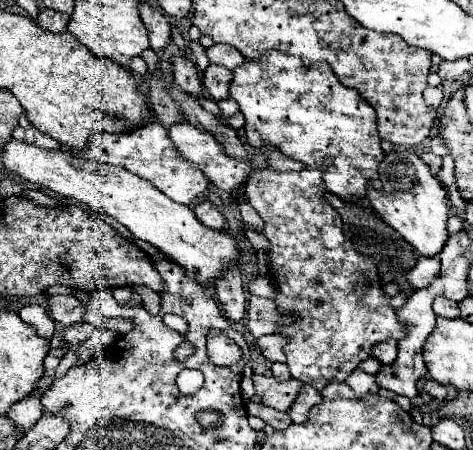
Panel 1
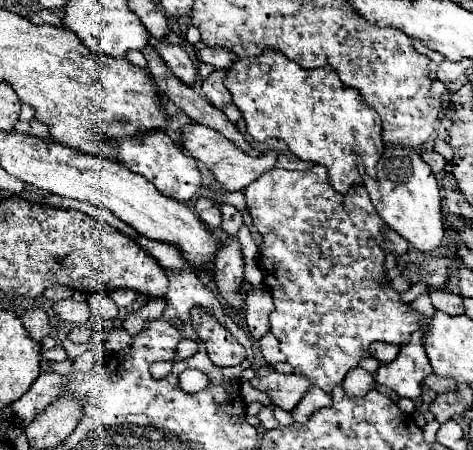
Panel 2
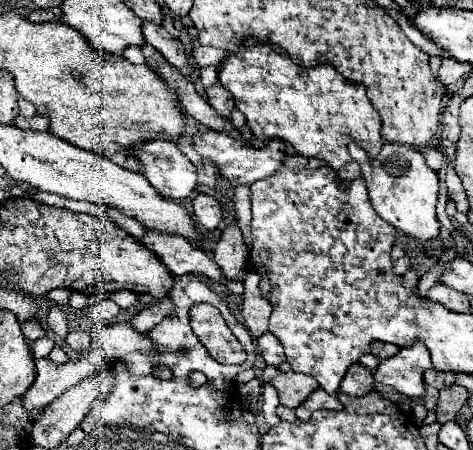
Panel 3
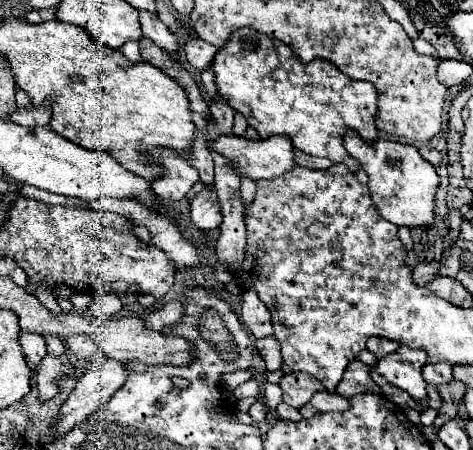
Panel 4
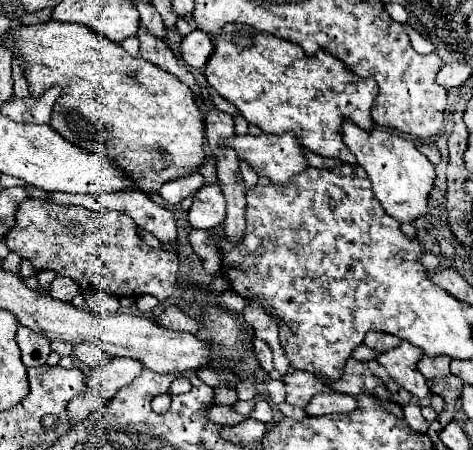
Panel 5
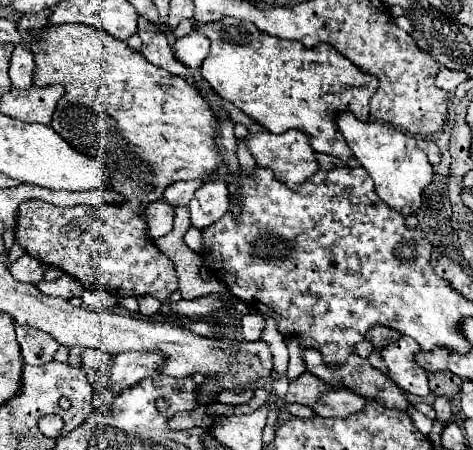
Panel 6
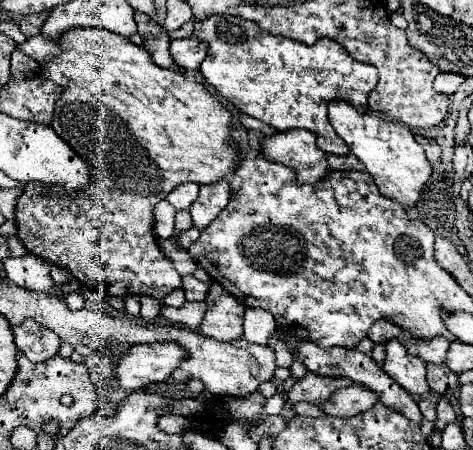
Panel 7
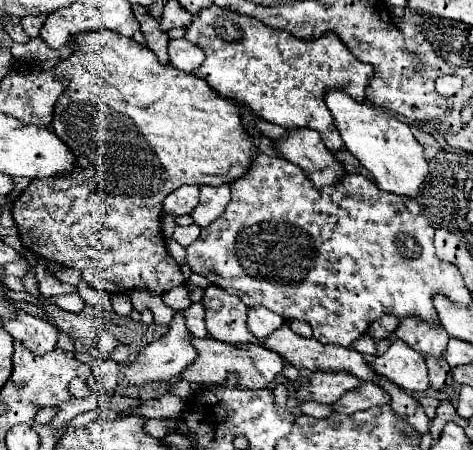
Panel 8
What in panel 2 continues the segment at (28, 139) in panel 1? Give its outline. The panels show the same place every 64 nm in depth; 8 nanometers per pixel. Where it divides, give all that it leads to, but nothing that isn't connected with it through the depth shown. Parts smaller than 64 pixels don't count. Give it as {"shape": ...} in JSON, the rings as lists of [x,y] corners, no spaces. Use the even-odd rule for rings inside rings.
{"shape":[[[30,120],[30,122],[18,122],[14,130],[20,132],[20,134],[28,134],[28,136],[36,136],[36,138],[40,138],[40,140],[52,142],[48,128],[44,128],[44,124],[40,124],[40,122],[36,122],[36,120]]]}

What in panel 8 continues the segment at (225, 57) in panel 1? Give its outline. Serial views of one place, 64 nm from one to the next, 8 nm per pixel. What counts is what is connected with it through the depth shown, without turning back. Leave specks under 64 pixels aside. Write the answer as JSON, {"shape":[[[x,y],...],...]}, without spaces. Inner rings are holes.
{"shape":[[[186,38],[170,40],[168,54],[170,54],[170,64],[188,74],[194,74],[200,68],[200,64],[204,62],[204,52]]]}

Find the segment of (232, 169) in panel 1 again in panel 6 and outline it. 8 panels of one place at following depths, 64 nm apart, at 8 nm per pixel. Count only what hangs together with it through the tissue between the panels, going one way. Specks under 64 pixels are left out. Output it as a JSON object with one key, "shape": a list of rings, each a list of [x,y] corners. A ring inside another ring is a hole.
{"shape":[[[288,130],[284,134],[258,132],[258,134],[248,134],[242,142],[250,150],[256,164],[260,168],[270,168],[276,180],[284,182],[288,188],[298,188],[298,184],[302,184],[306,178],[310,178],[318,170],[314,150],[308,146],[308,136],[304,136],[304,132],[296,132],[296,130]]]}

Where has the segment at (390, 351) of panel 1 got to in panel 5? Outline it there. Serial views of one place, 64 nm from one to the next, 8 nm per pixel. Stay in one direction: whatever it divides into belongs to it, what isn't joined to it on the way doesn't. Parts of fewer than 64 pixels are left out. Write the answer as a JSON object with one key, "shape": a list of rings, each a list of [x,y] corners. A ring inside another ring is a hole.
{"shape":[[[368,332],[368,336],[366,336],[366,340],[364,340],[364,344],[368,346],[368,348],[372,348],[372,350],[376,350],[376,352],[388,352],[388,350],[392,350],[392,348],[396,348],[398,344],[400,344],[402,340],[398,338],[398,336],[388,336],[388,334],[384,334],[384,332]]]}

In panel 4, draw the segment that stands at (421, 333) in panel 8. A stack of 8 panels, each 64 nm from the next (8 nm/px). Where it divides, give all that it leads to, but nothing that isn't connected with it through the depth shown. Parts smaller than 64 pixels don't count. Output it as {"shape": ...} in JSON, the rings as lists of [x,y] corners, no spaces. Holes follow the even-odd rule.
{"shape":[[[426,364],[424,366],[424,380],[432,386],[440,386],[440,384],[448,384],[452,382],[452,368],[448,368],[448,364]]]}

